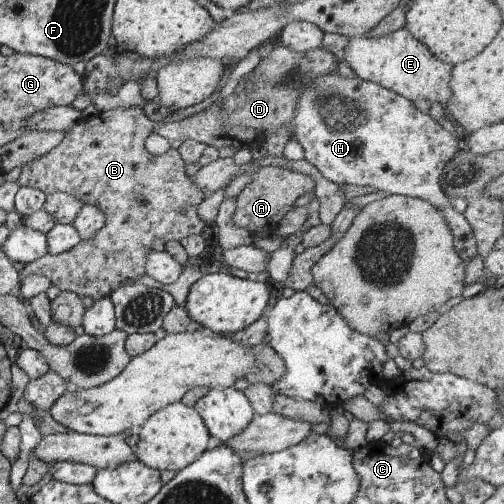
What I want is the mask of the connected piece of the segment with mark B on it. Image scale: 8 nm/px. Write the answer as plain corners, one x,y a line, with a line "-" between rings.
118,107
108,111
100,111
100,114
97,116
82,118
80,122
76,122
70,130
65,132
64,140
62,140
56,148
52,148
48,154
44,154
42,158
32,160
32,162
28,162
28,164
24,164
24,166
22,166
21,175
17,181
21,187
34,187
35,189
42,190
42,192
46,195
50,195
55,192
71,194
72,196
80,199
84,205
88,204
97,206
106,215
106,222
104,228
100,230
100,232
96,232
96,236
94,236
91,240
80,242
74,246
74,248
60,254
54,255
46,253
42,258
25,264
24,268
18,272
21,280
24,280
26,276
30,275
44,275
51,280
52,285
60,288
61,292
70,291
74,294
78,294
78,296
81,296
82,298
90,296
90,298
97,301
105,296
110,297
118,287
134,283
136,279
139,279
144,276
144,274
147,274
146,260
148,260
148,255
153,251
152,244
154,244
156,240
162,240
165,243
170,242
170,240
181,242
184,238
188,238
192,235
200,235
202,233
206,222
198,216
198,206
200,206
200,203
205,199
205,196
202,194
202,190
200,190
200,188
198,188
198,186
192,182
192,179
184,172
185,162
182,156
180,156
178,149
171,148
163,155
158,156
154,156
144,149
144,140
146,140
150,133
153,132
152,130
154,126
155,123
146,116
144,110
141,108

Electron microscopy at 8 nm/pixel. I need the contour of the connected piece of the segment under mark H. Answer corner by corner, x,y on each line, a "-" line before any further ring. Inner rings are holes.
339,73
328,74
320,76
300,96
296,114
292,116
292,128
294,128
295,139
304,149
305,159
315,166
325,179
338,185
372,186
388,195
398,194
422,198
444,214
453,232
454,249
462,259
462,263
467,265
477,255
477,242
472,227
463,214
450,205
440,182
446,164
456,156
461,147
460,140
430,115
414,108
410,100
380,84
362,80
358,76
344,78

